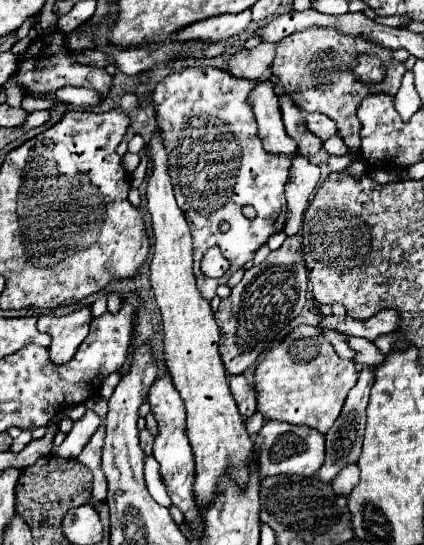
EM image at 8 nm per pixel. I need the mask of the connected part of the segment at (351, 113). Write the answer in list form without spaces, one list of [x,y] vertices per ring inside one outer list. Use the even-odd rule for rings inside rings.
[[[310,27],[308,31],[300,31],[300,33],[292,33],[292,35],[284,37],[278,43],[276,59],[270,69],[280,79],[282,87],[286,89],[288,97],[296,103],[298,109],[318,111],[318,113],[328,115],[338,125],[340,137],[360,131],[360,121],[356,119],[356,107],[358,107],[360,99],[364,99],[372,91],[384,91],[388,95],[396,95],[396,91],[400,89],[400,79],[406,71],[404,63],[396,63],[392,59],[390,49],[380,47],[376,43],[368,43],[366,39],[352,39],[352,37],[340,35],[336,31],[320,29],[320,27]],[[360,55],[370,55],[370,57],[382,59],[382,63],[386,67],[384,81],[366,85],[356,79],[356,75],[352,73],[350,67],[352,67],[352,63],[356,63],[356,59]]]

